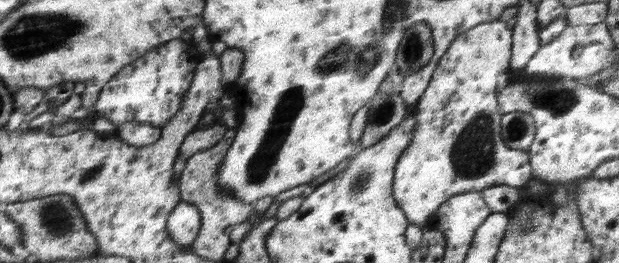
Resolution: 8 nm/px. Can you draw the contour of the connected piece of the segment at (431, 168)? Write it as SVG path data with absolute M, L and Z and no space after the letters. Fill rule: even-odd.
M495 20L480 24L451 44L446 55L439 61L431 83L416 101L416 129L412 133L412 144L400 157L395 173L392 193L400 209L414 225L426 228L426 221L435 216L447 200L461 193L479 191L498 185L522 187L534 177L531 171L531 154L527 150L512 149L500 139L500 105L496 103L496 87L502 71L508 69L510 47L514 34L506 22Z

